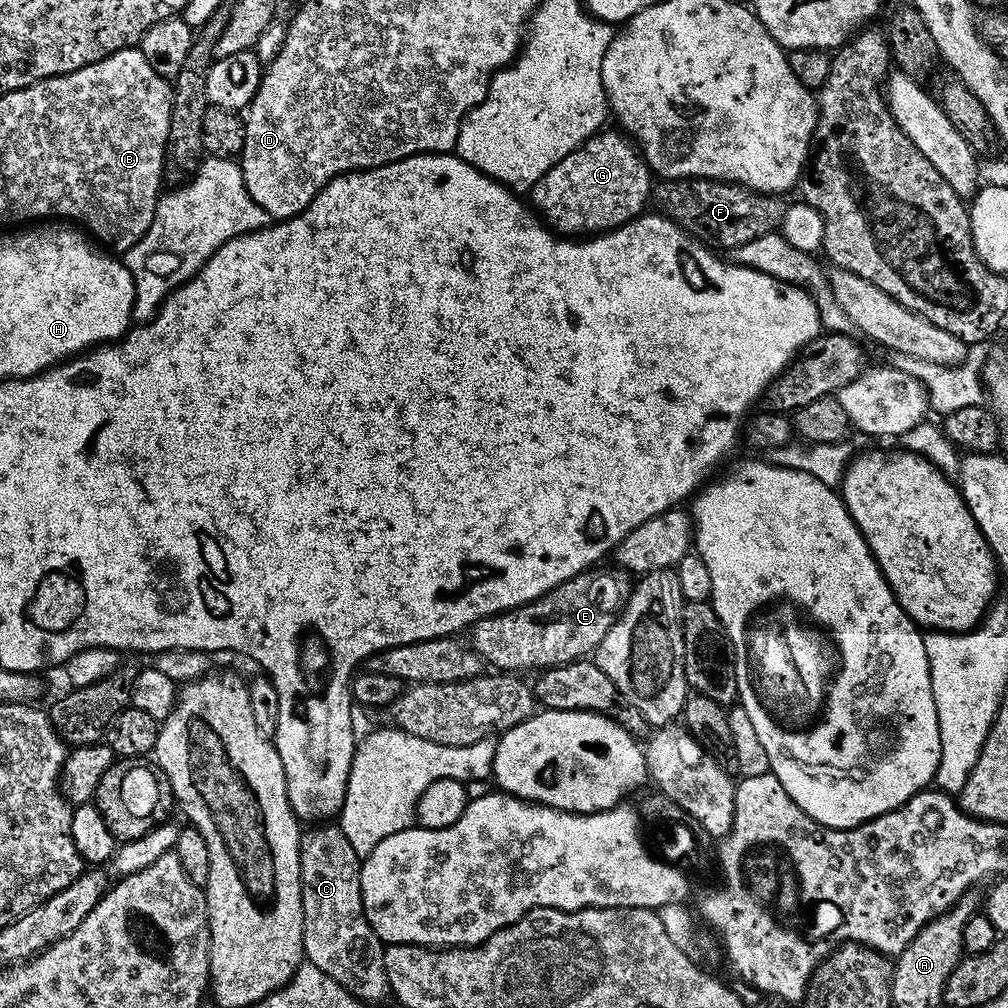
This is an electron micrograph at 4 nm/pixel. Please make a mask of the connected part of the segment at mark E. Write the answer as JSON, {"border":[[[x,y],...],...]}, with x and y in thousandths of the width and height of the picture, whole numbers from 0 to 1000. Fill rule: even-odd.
{"border":[[[591,562],[584,566],[574,567],[569,573],[558,577],[554,582],[546,584],[542,589],[527,595],[525,599],[519,599],[516,603],[507,603],[505,607],[495,607],[478,613],[466,624],[468,644],[480,654],[481,660],[497,668],[509,669],[519,668],[519,663],[552,663],[556,659],[586,652],[597,633],[601,633],[601,625],[609,621],[612,611],[617,606],[617,597],[622,596],[625,586],[622,570],[615,569],[617,571],[611,572],[605,564],[597,563]]]}

